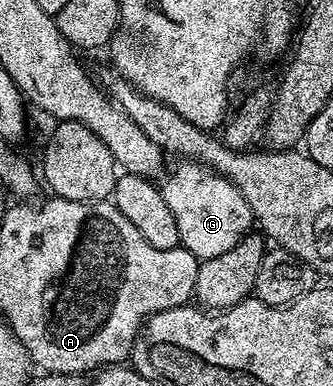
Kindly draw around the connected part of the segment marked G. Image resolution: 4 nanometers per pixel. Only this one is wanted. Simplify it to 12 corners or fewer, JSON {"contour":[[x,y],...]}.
{"contour":[[185,161],[160,186],[181,246],[220,257],[252,227],[223,175]]}

